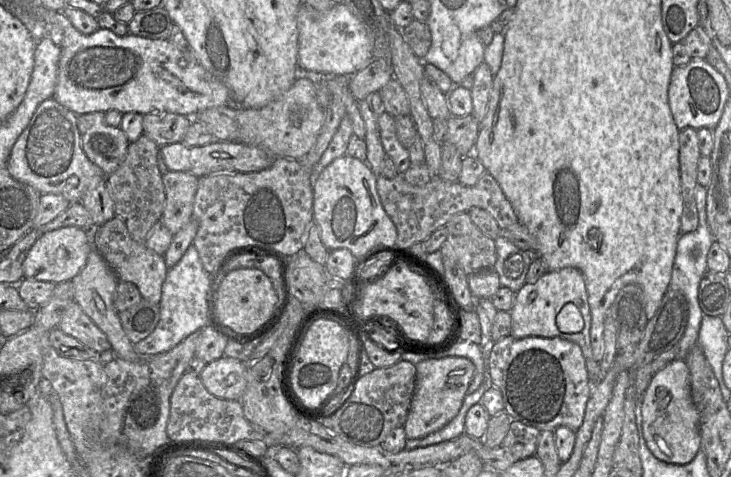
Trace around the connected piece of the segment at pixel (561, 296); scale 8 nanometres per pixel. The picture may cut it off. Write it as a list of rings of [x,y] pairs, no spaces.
[[[576,268],[547,271],[535,283],[525,283],[515,294],[511,309],[511,336],[553,338],[561,337],[578,344],[585,358],[589,379],[597,383],[603,376],[600,364],[592,358],[590,328],[591,311],[582,273]]]

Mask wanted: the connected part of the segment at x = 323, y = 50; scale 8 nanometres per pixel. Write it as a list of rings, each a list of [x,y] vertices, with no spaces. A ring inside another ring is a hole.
[[[304,1],[297,13],[298,38],[298,65],[306,70],[328,76],[352,76],[365,68],[373,59],[370,40],[361,22],[343,3],[334,4],[325,12],[314,9]]]

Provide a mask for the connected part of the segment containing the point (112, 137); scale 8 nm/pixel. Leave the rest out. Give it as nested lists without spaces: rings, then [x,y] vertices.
[[[93,112],[78,116],[78,128],[83,151],[89,160],[102,170],[104,176],[113,174],[127,154],[130,142],[126,134],[120,127],[113,127],[106,123],[105,112]]]

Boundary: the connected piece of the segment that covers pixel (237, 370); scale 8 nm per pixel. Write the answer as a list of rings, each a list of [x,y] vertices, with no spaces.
[[[222,356],[206,364],[199,377],[208,392],[225,400],[240,400],[247,385],[248,364]]]

